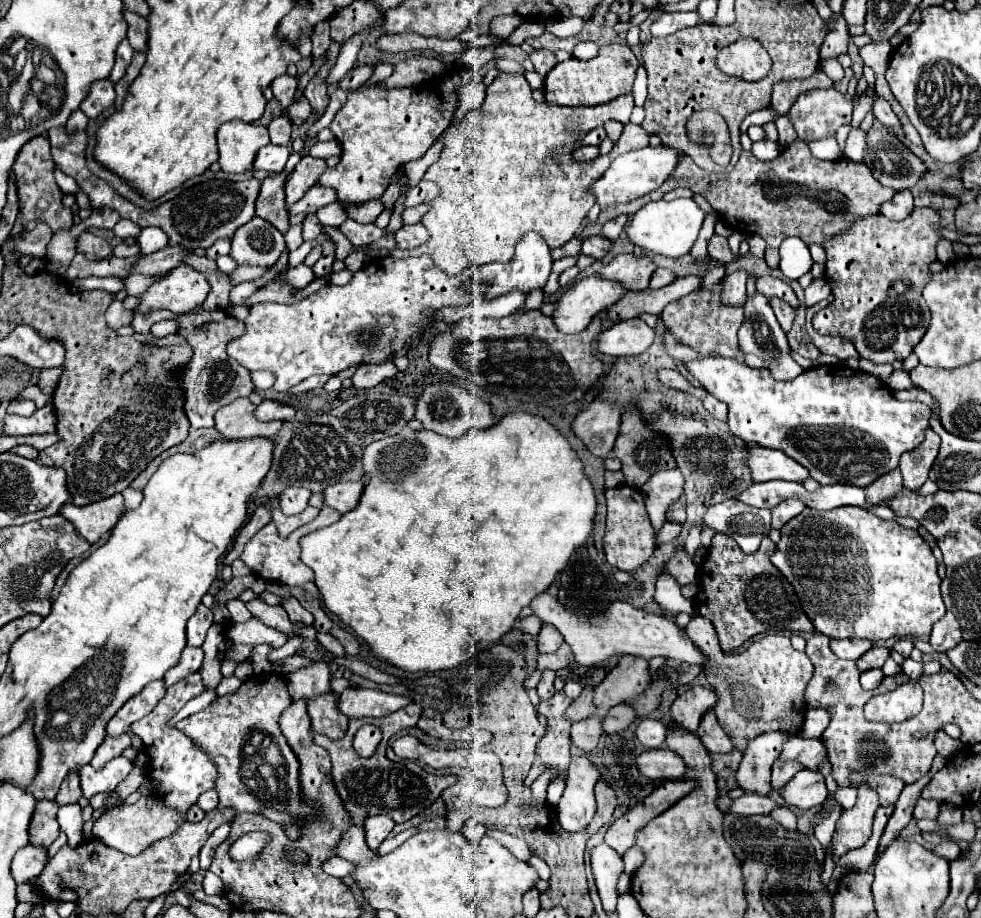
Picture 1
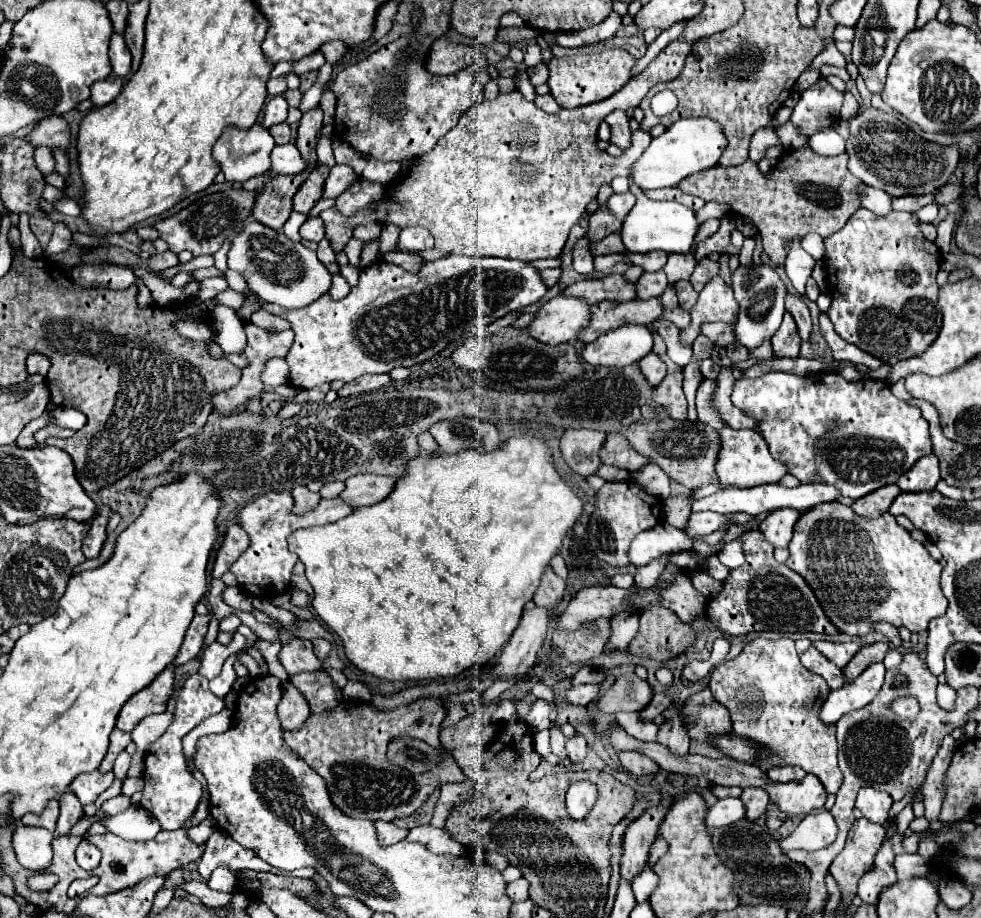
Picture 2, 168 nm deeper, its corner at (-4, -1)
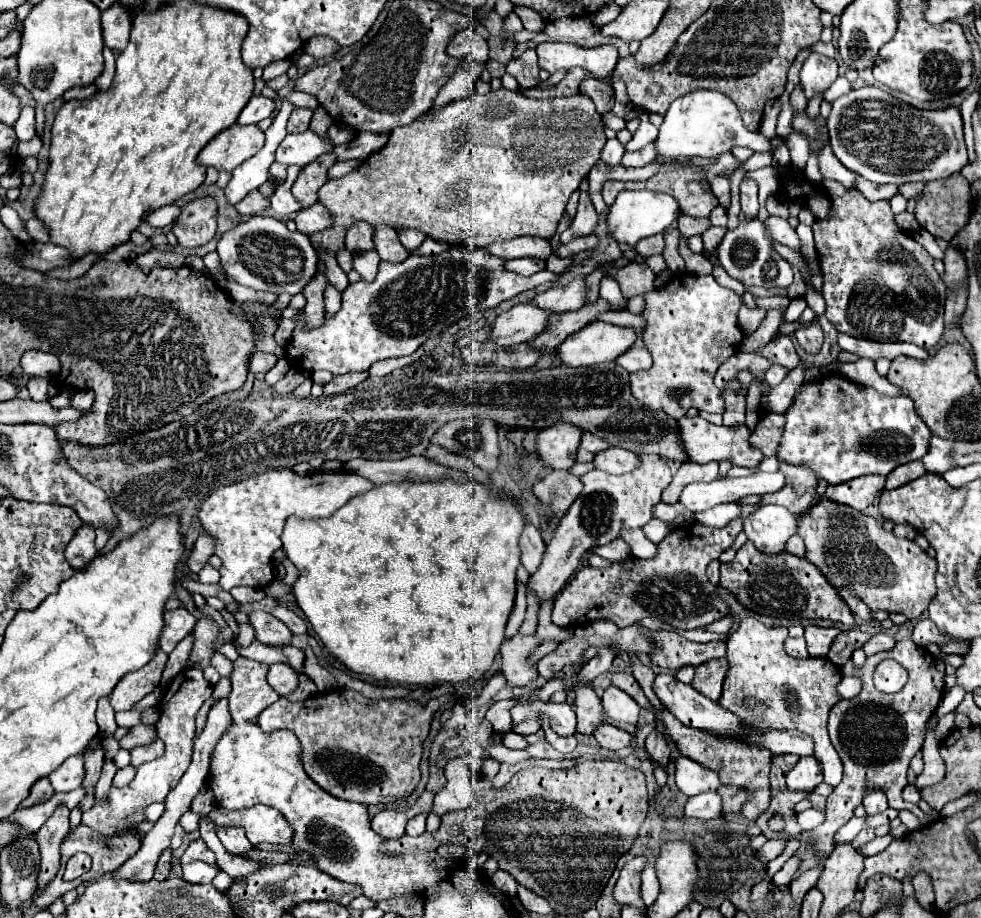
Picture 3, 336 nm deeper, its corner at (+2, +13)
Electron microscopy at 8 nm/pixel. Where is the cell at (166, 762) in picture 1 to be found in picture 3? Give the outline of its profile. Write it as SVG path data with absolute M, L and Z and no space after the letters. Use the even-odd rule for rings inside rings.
M188 666L184 668L168 686L162 702L160 702L160 720L158 720L158 738L166 744L166 752L162 758L156 758L152 762L142 764L136 770L134 780L126 788L110 788L110 806L100 804L82 814L84 824L90 828L114 836L118 832L126 832L130 824L140 822L140 810L152 802L164 802L168 792L176 788L178 780L184 776L186 768L190 766L190 740L194 738L196 724L194 716L200 710L200 706L212 696L212 684L206 682L202 676L202 670Z

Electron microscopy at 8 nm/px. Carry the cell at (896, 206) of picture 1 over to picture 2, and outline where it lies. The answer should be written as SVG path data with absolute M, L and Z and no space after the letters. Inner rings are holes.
M860 184L860 206L862 208L868 208L870 212L874 214L888 214L892 208L890 208L890 196L884 192L884 190L878 190L878 188L870 188L870 186L862 186Z

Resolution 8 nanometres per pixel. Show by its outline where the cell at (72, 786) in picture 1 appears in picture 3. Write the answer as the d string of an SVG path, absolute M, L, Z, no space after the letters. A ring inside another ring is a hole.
M60 804L56 806L54 814L44 822L38 830L38 846L42 854L42 872L38 876L38 888L44 888L60 868L60 842L70 832L70 810Z

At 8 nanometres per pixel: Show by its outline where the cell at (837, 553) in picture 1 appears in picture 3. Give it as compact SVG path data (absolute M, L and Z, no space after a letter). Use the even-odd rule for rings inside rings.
M820 498L818 504L814 504L804 514L798 516L796 534L800 534L804 538L806 560L810 560L826 576L826 580L830 584L836 590L842 590L842 588L852 590L872 610L900 612L906 618L916 620L928 608L930 600L936 596L934 576L936 576L938 562L934 558L930 558L914 540L898 538L894 532L884 530L880 520L866 516L850 506L838 504L828 498Z

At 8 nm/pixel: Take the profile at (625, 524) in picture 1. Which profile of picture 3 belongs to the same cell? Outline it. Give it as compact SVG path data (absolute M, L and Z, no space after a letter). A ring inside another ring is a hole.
M640 454L640 456L642 456L642 468L636 468L630 474L612 476L600 470L592 470L580 478L584 482L584 490L574 500L566 516L560 520L556 534L546 548L546 556L540 564L540 570L526 584L526 590L532 596L536 596L540 604L552 600L562 590L562 586L578 568L582 554L586 554L590 548L610 544L622 534L622 530L640 528L652 518L652 508L660 502L660 494L670 484L672 474L668 464L660 456L654 454Z

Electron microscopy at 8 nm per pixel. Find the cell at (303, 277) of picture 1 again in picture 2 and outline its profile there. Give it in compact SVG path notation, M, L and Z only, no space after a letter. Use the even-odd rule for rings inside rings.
M256 220L248 222L244 232L234 238L228 250L228 268L244 276L250 292L262 302L276 304L288 310L304 308L330 290L332 276L318 260L316 252L304 248L300 242L292 242L284 232L276 232Z

